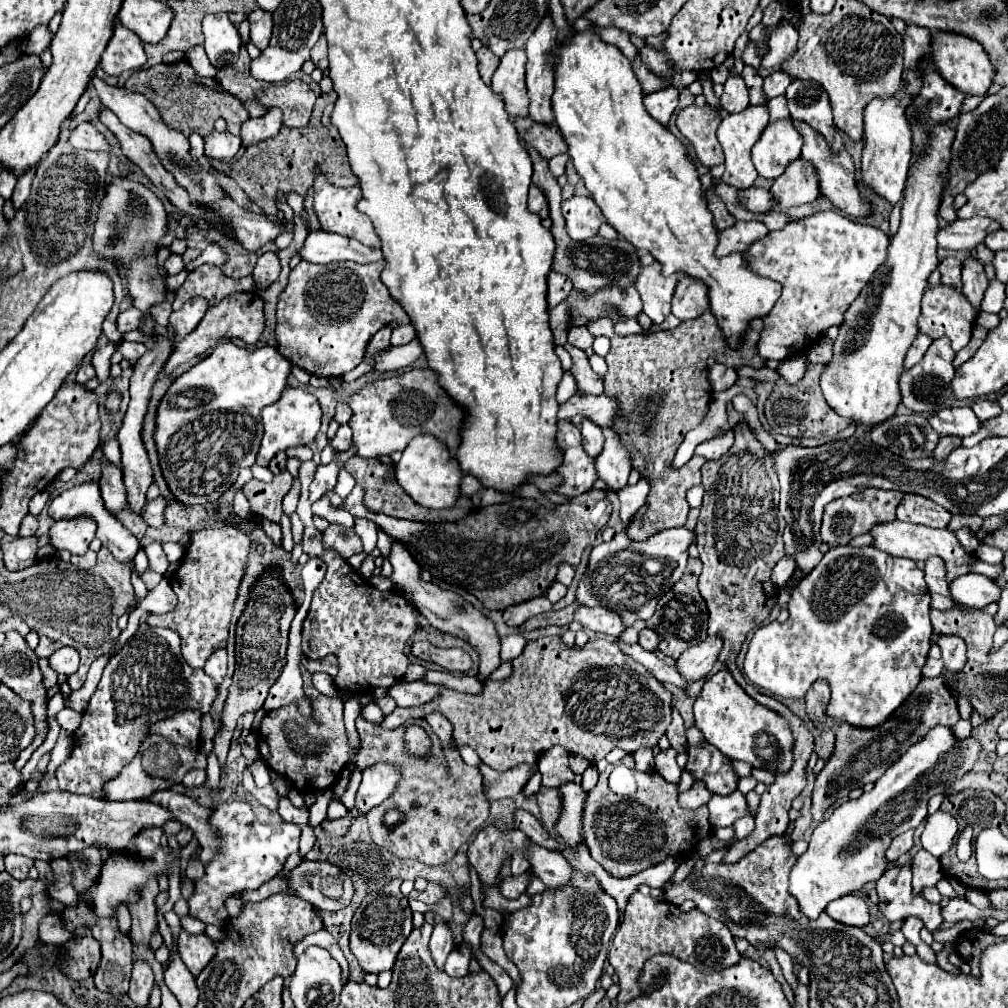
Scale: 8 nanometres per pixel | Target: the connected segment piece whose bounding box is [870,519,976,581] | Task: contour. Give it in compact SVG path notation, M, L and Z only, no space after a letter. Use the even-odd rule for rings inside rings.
M890 521L890 523L878 523L870 529L870 535L874 537L874 547L880 551L886 551L892 557L906 557L912 561L926 561L928 555L940 555L946 561L948 581L956 579L958 575L968 573L968 565L976 559L976 555L966 553L962 545L958 543L958 537L950 529L930 529L926 525L914 525L904 521Z

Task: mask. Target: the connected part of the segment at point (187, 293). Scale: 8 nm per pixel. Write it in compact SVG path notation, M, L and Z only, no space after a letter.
M200 265L188 275L184 285L176 291L176 299L172 307L180 309L186 301L194 297L204 297L212 307L232 293L254 293L254 291L256 291L256 283L251 276L230 279L214 265Z

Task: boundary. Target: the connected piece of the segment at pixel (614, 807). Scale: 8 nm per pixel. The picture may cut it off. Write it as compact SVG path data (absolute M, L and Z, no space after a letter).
M608 765L604 773L600 773L598 785L590 791L590 799L586 801L586 815L584 815L584 841L590 849L590 855L616 879L624 879L630 875L636 875L648 867L654 867L666 857L686 857L698 851L700 841L708 839L712 835L712 825L708 821L708 807L698 809L682 809L676 801L678 795L678 783L666 781L658 771L636 771L636 783L638 791L630 797L614 795L608 787L608 775L614 769L614 765Z

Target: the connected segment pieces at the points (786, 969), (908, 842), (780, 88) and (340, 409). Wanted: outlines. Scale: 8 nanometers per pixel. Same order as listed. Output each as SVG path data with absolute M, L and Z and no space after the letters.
M774 947L772 950L782 969L782 973L786 981L791 985L793 989L795 989L797 986L797 981L792 958L783 949L780 949L780 947Z
M912 829L902 833L902 835L898 835L898 837L894 837L890 849L886 851L886 859L896 861L902 853L908 853L912 849L912 843L914 843L914 831Z
M776 71L772 75L768 75L764 79L764 93L768 99L776 97L776 95L782 95L786 91L786 87L794 81L792 75L788 75L786 71Z
M340 401L338 407L336 407L336 415L334 415L334 419L336 419L340 425L344 425L344 423L350 421L350 417L352 417L352 409L350 409L350 405L348 405L346 401Z

